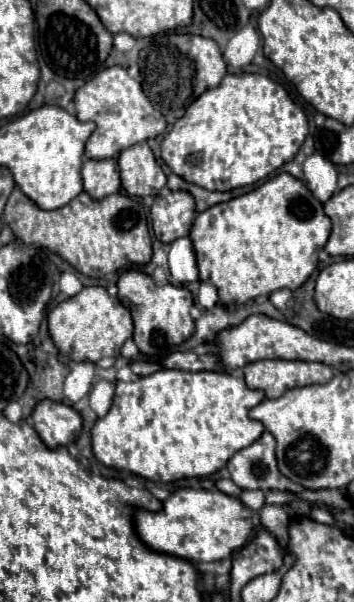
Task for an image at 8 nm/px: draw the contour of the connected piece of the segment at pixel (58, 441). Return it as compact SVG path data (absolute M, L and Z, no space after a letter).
M43 399L33 409L33 427L51 449L75 441L81 433L81 415L67 403Z

